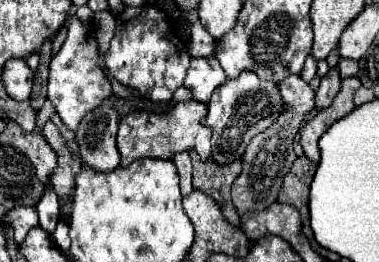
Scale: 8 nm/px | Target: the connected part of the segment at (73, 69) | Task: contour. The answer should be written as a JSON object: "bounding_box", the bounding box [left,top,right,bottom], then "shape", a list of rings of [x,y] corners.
{"bounding_box":[48,16,112,132],"shape":[[[76,16],[70,18],[68,36],[58,50],[58,54],[50,62],[50,76],[48,76],[48,98],[54,104],[62,122],[76,132],[80,120],[86,112],[96,108],[104,98],[112,94],[112,86],[104,72],[98,66],[98,44],[94,40],[94,26],[80,22]]]}

